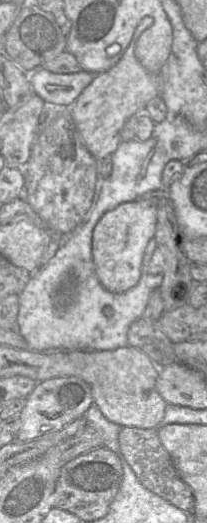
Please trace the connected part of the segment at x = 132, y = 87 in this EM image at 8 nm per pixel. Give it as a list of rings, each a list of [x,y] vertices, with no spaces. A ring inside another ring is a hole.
[[[150,16],[140,21],[120,60],[108,71],[96,74],[70,108],[83,144],[98,161],[117,150],[126,121],[133,115],[143,113],[146,105],[161,94],[161,77],[145,70],[135,56],[139,37],[153,23],[154,19]]]

